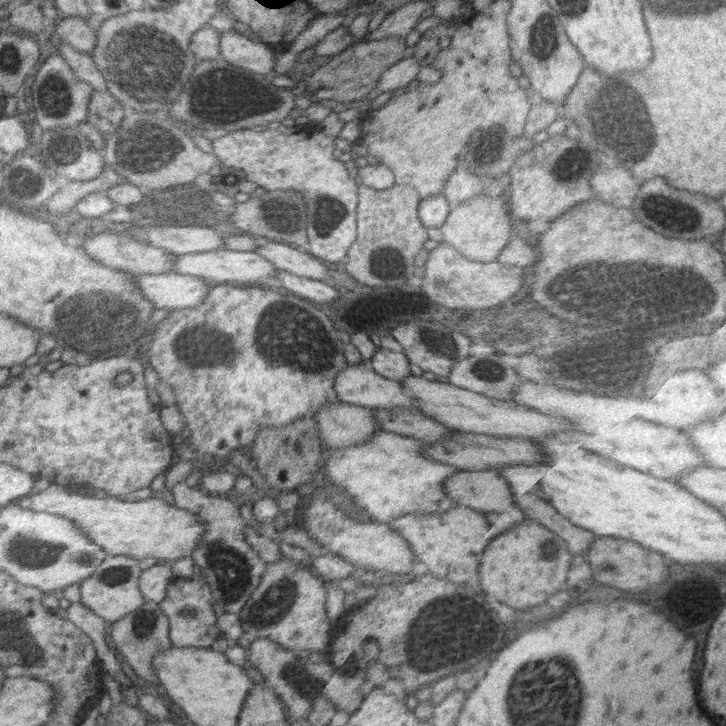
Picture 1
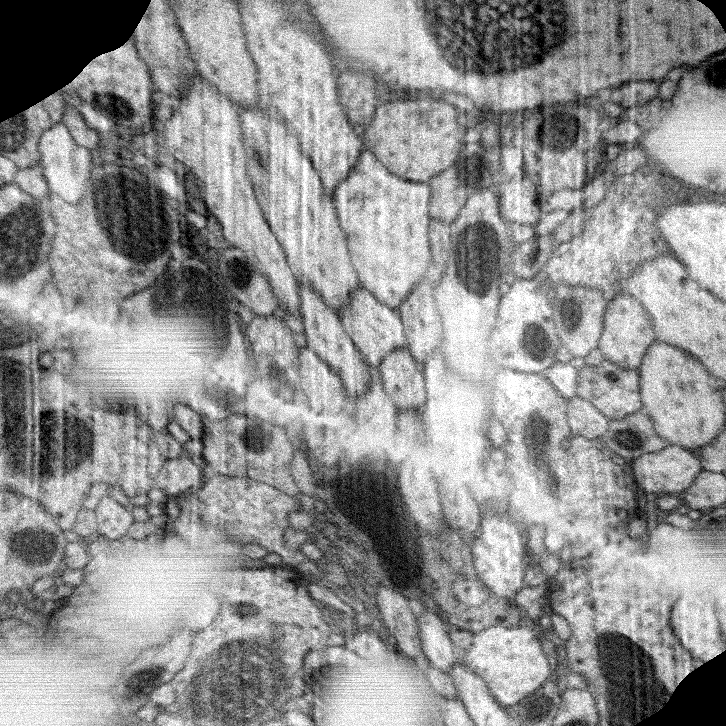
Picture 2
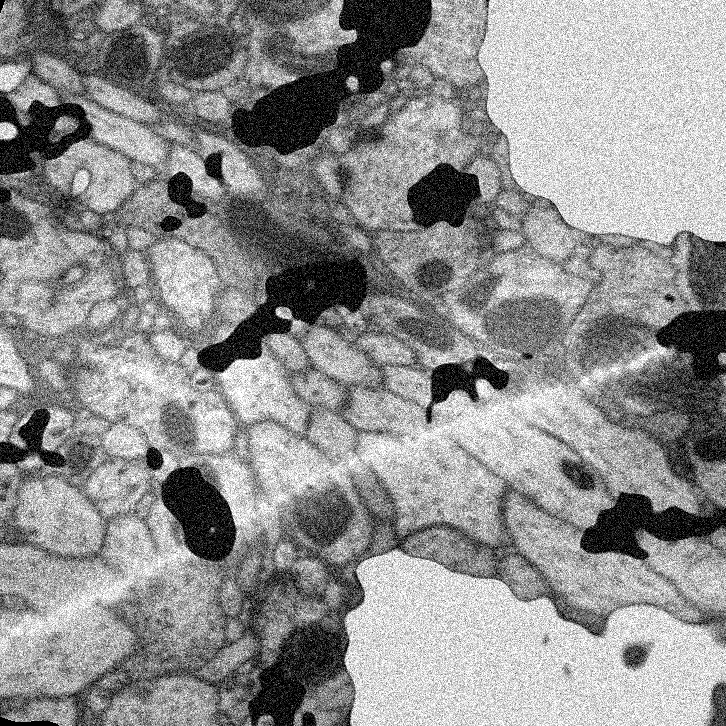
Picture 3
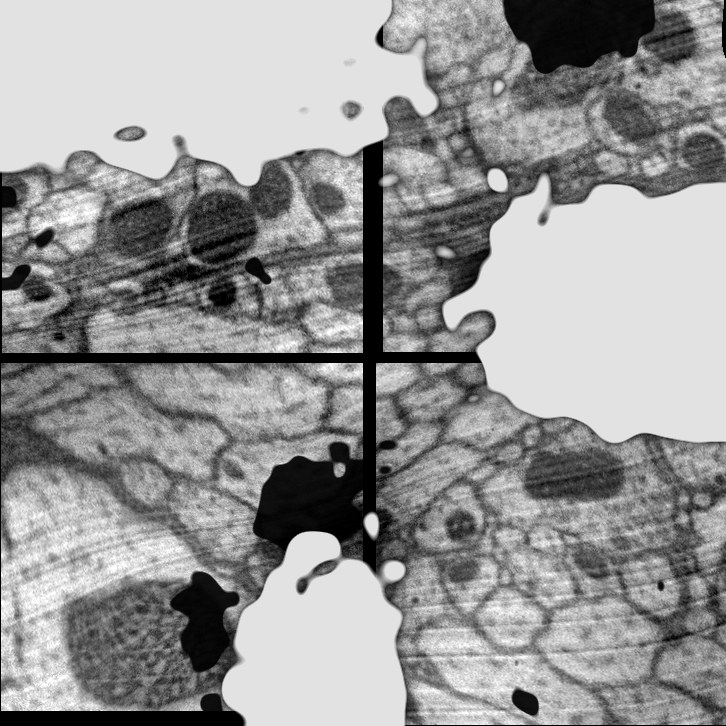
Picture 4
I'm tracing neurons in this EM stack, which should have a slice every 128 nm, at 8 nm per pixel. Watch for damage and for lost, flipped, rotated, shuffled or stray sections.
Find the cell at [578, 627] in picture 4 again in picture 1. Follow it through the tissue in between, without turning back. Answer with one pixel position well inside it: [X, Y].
[207, 687]

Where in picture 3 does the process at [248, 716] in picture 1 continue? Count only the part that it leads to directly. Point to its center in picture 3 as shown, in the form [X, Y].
[129, 547]

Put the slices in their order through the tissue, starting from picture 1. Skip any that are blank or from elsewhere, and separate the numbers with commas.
1, 3, 2, 4

